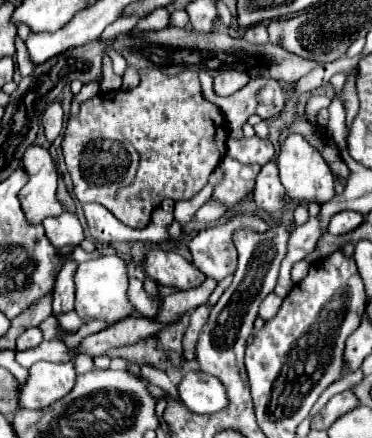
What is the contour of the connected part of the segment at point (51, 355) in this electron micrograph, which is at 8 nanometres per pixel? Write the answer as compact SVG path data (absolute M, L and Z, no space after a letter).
M54 339L54 341L42 341L40 347L28 349L28 351L18 351L16 353L16 361L22 367L32 367L32 363L36 361L52 361L52 363L66 363L73 357L79 355L78 349L64 347L62 341Z

